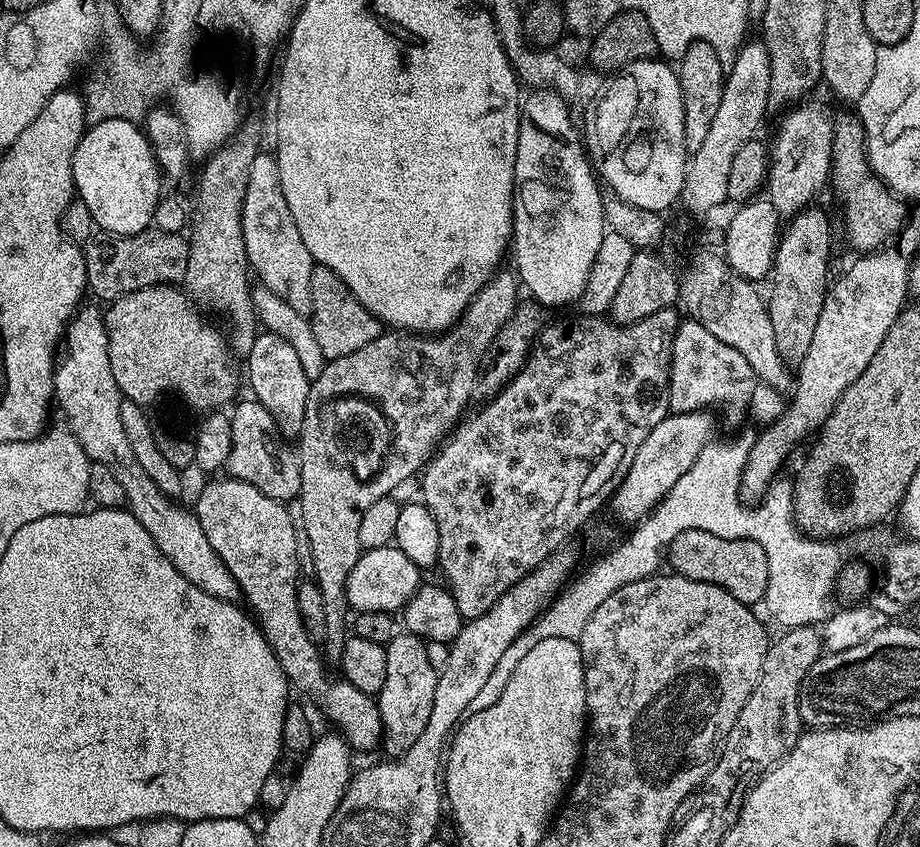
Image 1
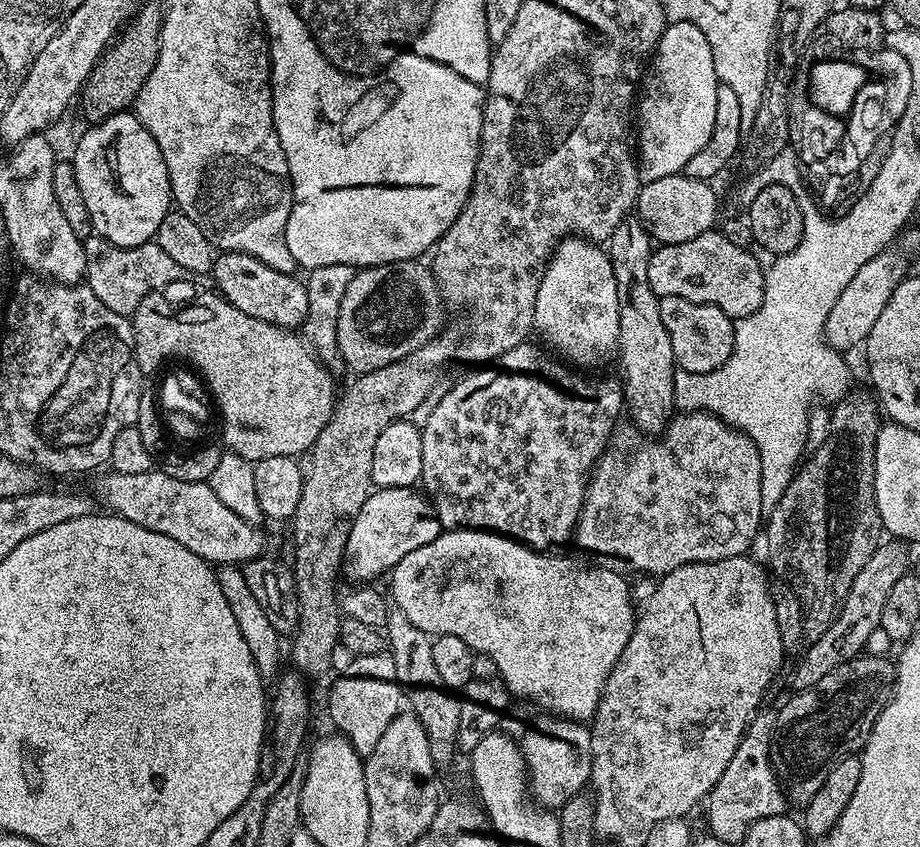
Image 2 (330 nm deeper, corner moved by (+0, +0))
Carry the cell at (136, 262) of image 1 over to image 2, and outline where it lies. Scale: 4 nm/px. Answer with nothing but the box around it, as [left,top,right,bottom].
[83,234,185,317]

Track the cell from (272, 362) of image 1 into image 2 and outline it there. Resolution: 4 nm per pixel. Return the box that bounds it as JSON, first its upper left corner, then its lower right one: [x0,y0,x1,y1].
[211,252,307,329]

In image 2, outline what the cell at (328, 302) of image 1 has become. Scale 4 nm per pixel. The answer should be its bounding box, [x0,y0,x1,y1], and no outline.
[338,259,446,373]

